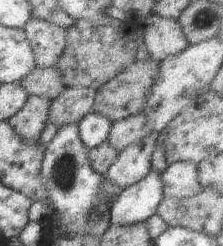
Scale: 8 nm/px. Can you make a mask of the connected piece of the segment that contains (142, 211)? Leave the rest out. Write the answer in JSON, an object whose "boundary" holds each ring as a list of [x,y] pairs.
{"boundary":[[[151,169],[146,178],[124,188],[108,206],[109,224],[126,226],[144,223],[156,215],[158,205],[165,197],[161,176]]]}

